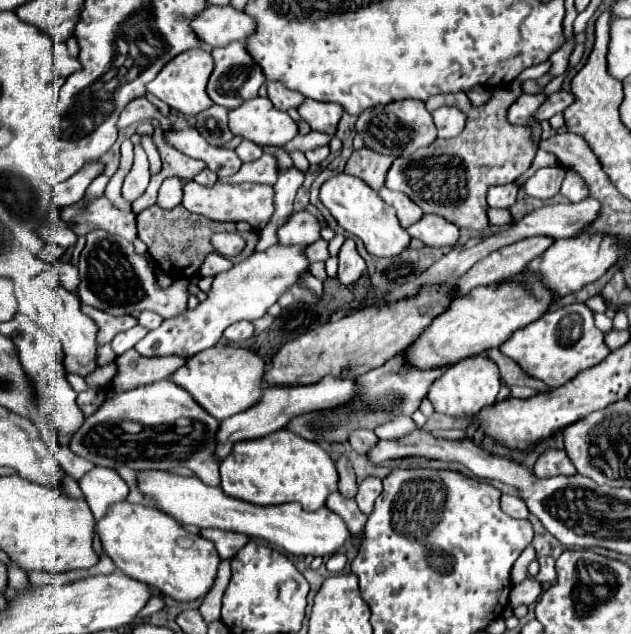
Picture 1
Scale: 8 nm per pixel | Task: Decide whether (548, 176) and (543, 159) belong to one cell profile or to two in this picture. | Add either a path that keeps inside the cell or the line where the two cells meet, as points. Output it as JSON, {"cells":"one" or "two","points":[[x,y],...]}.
{"cells":"two","points":[[524,186],[524,184],[527,182],[527,179],[535,175],[535,171],[538,171],[540,168],[543,167],[559,165]]}

